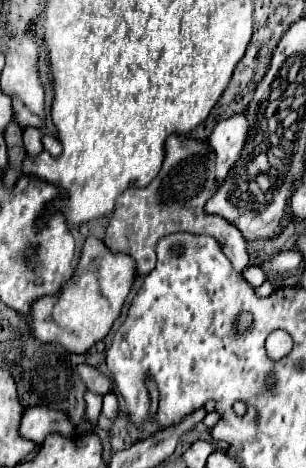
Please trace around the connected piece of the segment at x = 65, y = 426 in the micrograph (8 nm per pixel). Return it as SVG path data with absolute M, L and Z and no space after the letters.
M26 407L20 421L20 435L42 443L48 433L62 433L66 437L74 435L74 425L62 411L44 409L44 407Z

